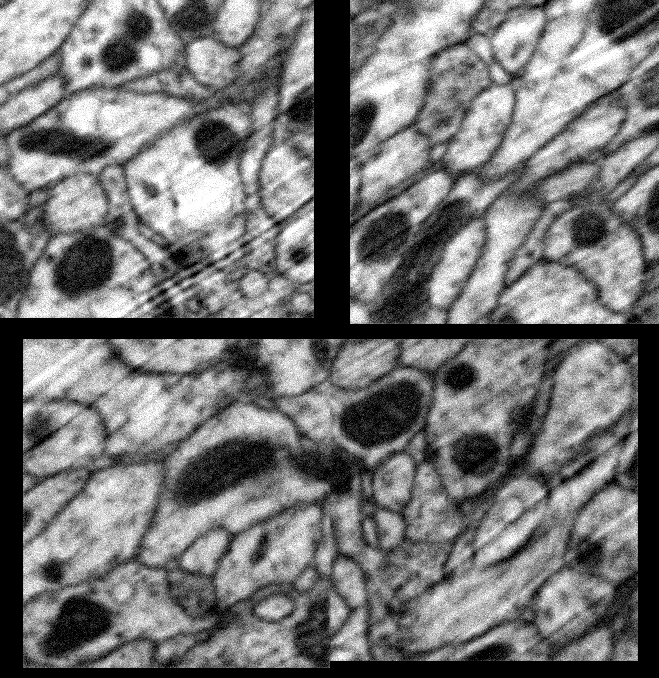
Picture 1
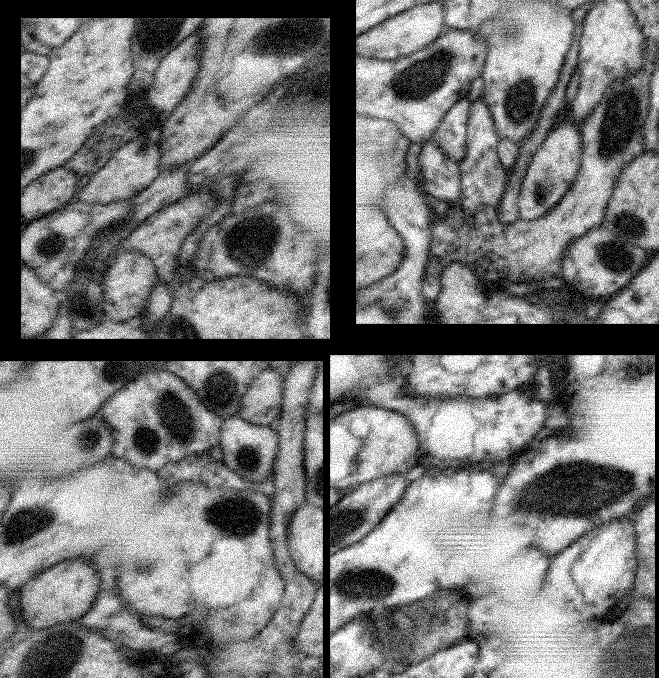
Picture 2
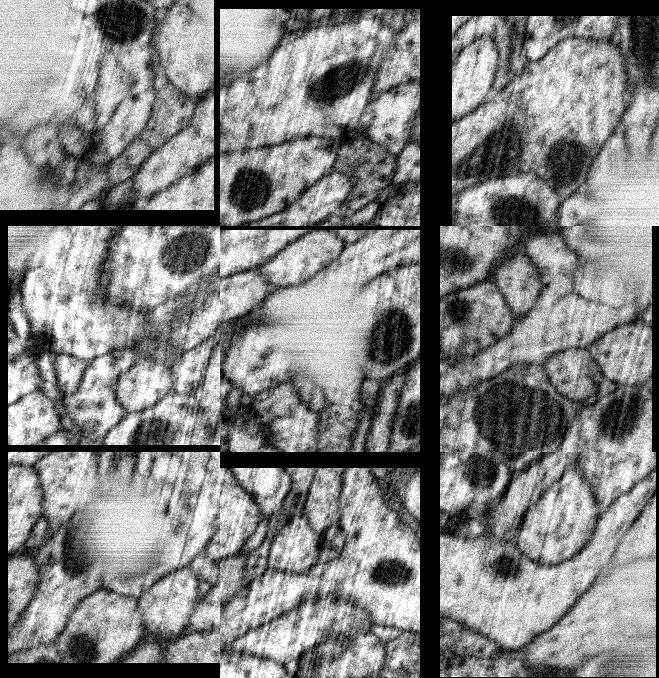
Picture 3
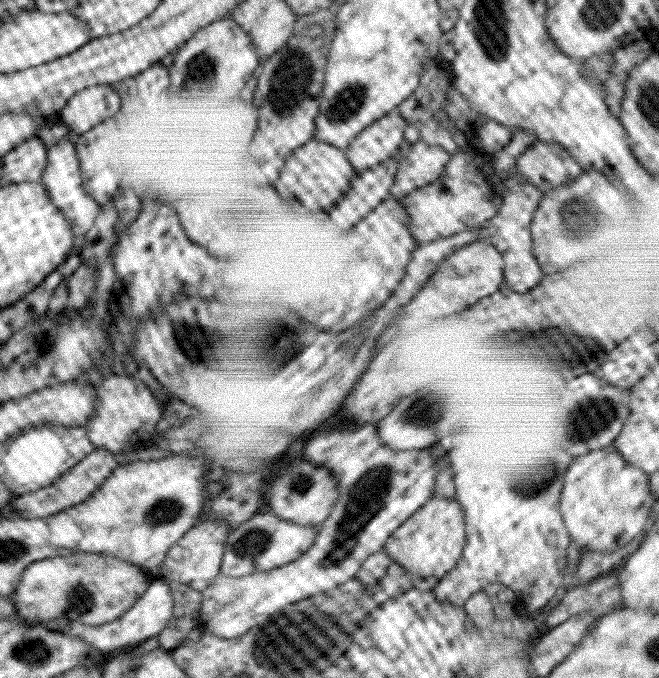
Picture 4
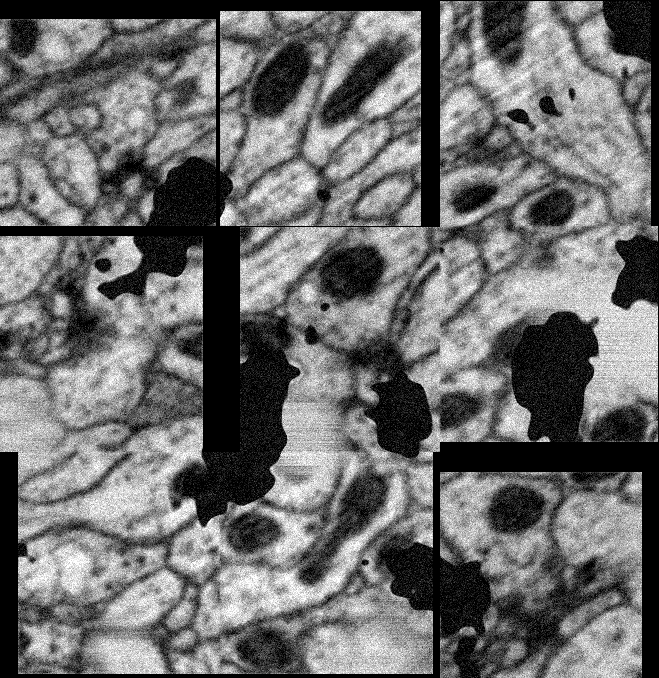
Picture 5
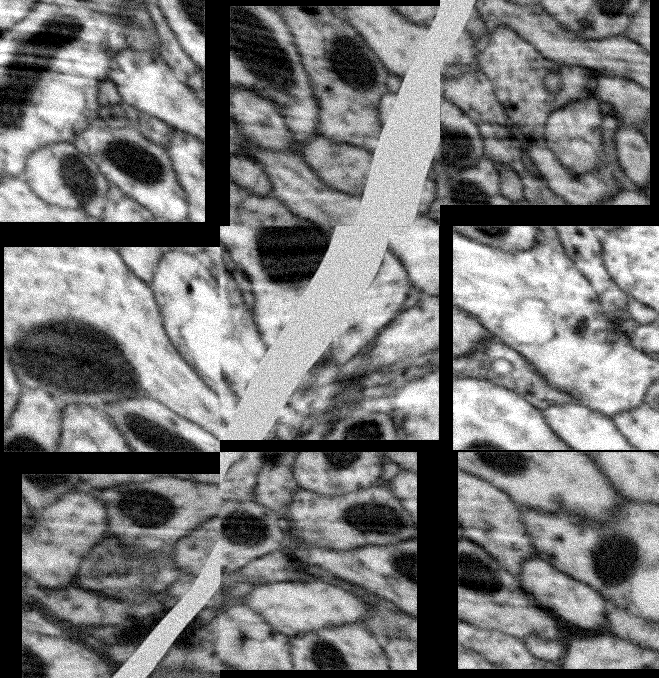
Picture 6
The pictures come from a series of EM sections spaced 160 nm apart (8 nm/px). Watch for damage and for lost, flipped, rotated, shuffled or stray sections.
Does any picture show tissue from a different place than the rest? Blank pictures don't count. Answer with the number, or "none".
none

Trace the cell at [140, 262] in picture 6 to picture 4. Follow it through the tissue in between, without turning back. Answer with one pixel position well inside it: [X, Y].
[511, 235]

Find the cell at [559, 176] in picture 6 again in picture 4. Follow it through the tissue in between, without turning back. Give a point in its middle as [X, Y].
[61, 175]

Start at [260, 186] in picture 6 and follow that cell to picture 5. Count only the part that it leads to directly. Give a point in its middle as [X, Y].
[389, 196]

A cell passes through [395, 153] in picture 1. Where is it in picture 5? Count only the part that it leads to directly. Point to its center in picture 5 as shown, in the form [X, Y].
[356, 154]

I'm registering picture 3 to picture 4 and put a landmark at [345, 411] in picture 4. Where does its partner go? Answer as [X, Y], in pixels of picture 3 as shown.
[557, 639]

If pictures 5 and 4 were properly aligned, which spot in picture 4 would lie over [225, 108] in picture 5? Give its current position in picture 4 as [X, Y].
[246, 89]

